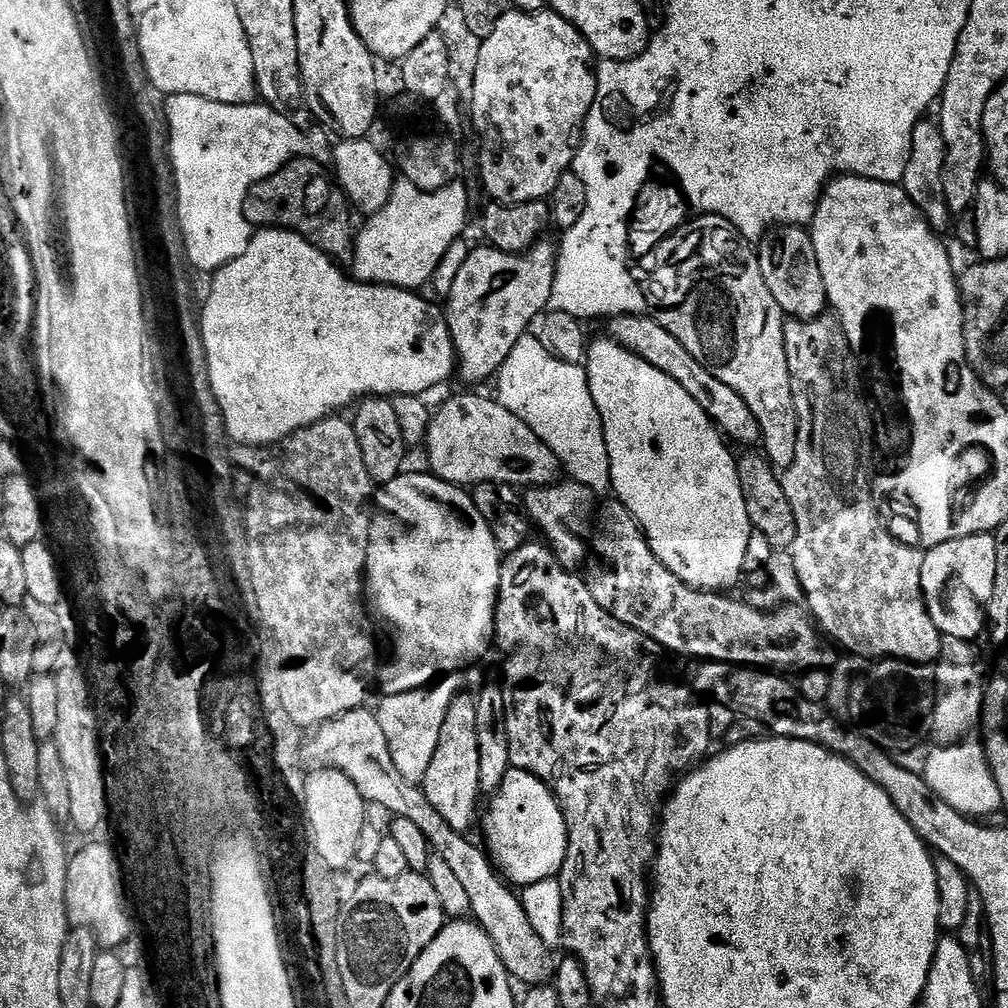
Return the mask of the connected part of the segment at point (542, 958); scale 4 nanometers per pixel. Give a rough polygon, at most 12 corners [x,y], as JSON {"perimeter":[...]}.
{"perimeter":[[375,713],[321,724],[299,751],[369,805],[410,818],[446,858],[509,977],[549,983],[557,961],[489,853],[402,778]]}

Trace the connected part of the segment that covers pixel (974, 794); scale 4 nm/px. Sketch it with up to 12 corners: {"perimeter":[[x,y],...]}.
{"perimeter":[[975,643],[934,664],[923,777],[965,818],[1002,808],[980,734]]}

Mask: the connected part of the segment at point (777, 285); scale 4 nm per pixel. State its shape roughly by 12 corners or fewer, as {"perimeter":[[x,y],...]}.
{"perimeter":[[780,226],[759,241],[762,278],[794,320],[826,308],[807,231]]}

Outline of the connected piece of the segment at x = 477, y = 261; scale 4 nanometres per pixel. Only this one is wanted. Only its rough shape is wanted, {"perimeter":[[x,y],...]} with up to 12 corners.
{"perimeter":[[473,247],[446,297],[458,376],[491,381],[548,308],[558,248]]}

